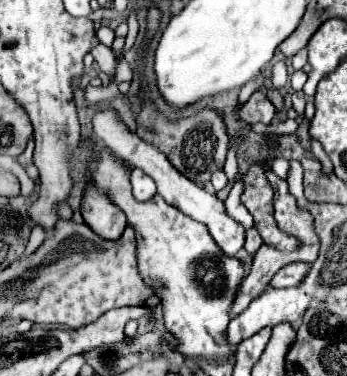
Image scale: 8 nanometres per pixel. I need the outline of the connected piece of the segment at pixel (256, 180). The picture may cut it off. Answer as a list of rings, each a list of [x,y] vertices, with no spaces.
[[[256,162],[246,170],[244,184],[246,184],[246,190],[242,194],[242,204],[254,216],[254,224],[256,224],[256,230],[260,232],[262,240],[266,244],[280,248],[280,250],[288,250],[288,252],[294,250],[298,240],[294,236],[280,232],[276,222],[274,222],[274,216],[272,216],[274,192],[272,192],[272,186],[268,184],[268,180],[264,176],[264,164],[262,162]]]

